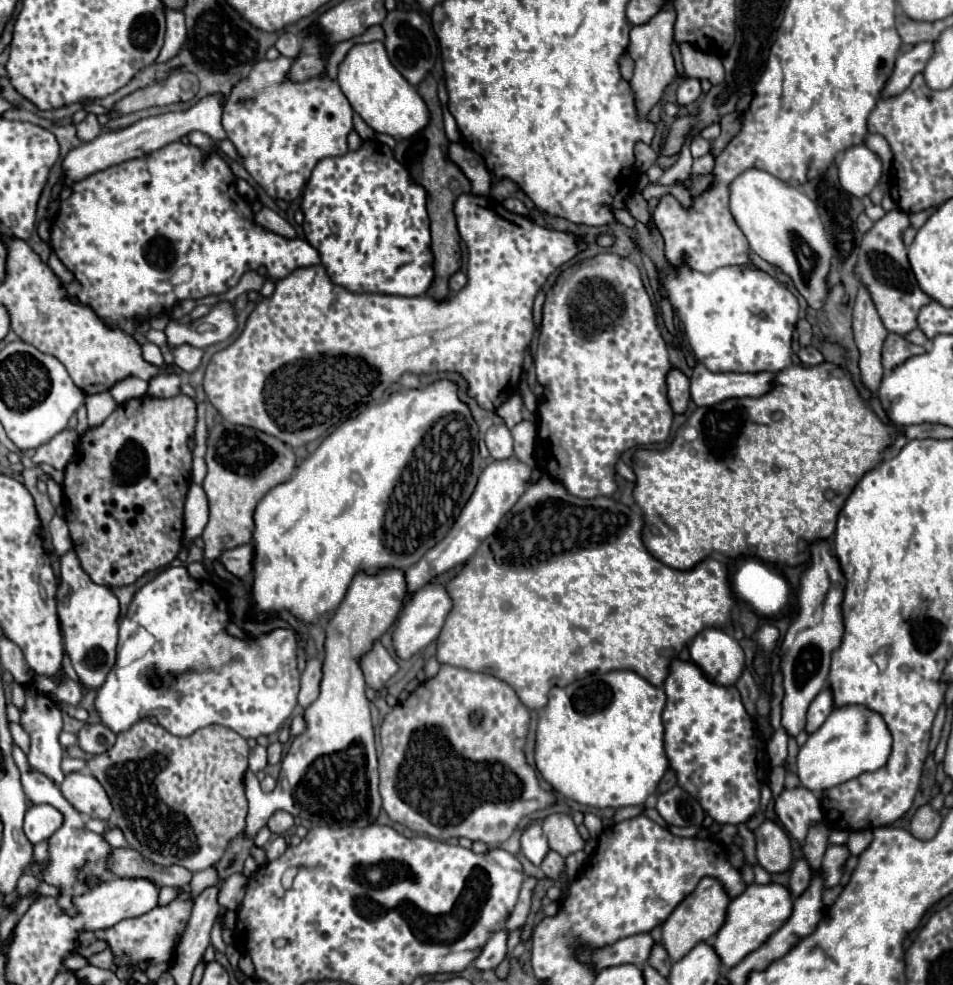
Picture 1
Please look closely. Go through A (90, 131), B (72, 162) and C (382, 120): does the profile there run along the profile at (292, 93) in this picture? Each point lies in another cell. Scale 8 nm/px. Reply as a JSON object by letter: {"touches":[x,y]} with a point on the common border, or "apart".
{"A":"apart","B":{"touches":[221,120]},"C":{"touches":[344,96]}}

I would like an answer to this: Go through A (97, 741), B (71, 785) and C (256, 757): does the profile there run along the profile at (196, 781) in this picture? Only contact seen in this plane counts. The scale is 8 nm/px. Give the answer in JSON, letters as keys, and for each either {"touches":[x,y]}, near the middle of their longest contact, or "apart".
{"A":{"touches":[108,749]},"B":{"touches":[104,790]},"C":{"touches":[247,757]}}

